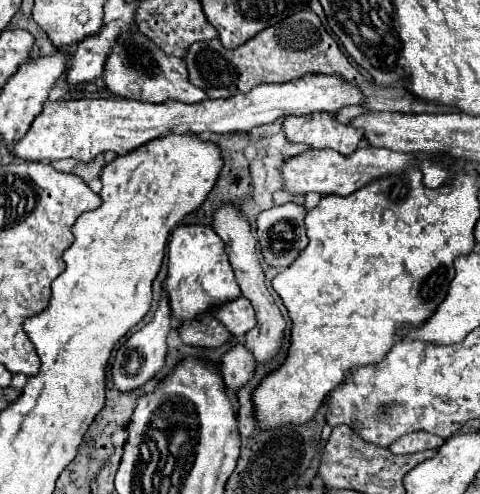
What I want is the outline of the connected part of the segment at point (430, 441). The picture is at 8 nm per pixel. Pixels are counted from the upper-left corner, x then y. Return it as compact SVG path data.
M416 431L416 433L402 435L388 449L394 455L408 455L408 453L418 453L418 451L426 451L426 449L436 449L442 443L444 443L442 437L436 437L436 435L430 435L424 431Z

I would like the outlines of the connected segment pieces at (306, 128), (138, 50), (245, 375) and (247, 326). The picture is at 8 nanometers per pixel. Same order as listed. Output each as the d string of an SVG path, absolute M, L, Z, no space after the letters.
M308 113L308 115L288 115L284 119L282 131L288 141L304 143L310 149L334 149L342 155L356 151L364 131L342 125L332 113Z
M128 33L124 39L116 43L112 49L112 55L108 57L108 63L104 67L104 83L108 91L112 91L118 97L126 99L138 99L148 103L164 103L168 99L176 99L182 103L200 103L208 95L204 89L192 85L188 81L188 69L184 59L168 57L164 55L146 35Z
M234 345L224 357L222 357L222 379L224 379L224 387L230 395L238 395L240 389L244 389L244 385L248 385L254 379L254 359L252 355L246 351L244 345Z
M238 297L236 301L230 301L224 307L216 309L214 317L220 319L220 323L224 323L224 327L234 337L244 337L252 327L256 327L256 317L254 317L252 305L244 297Z

